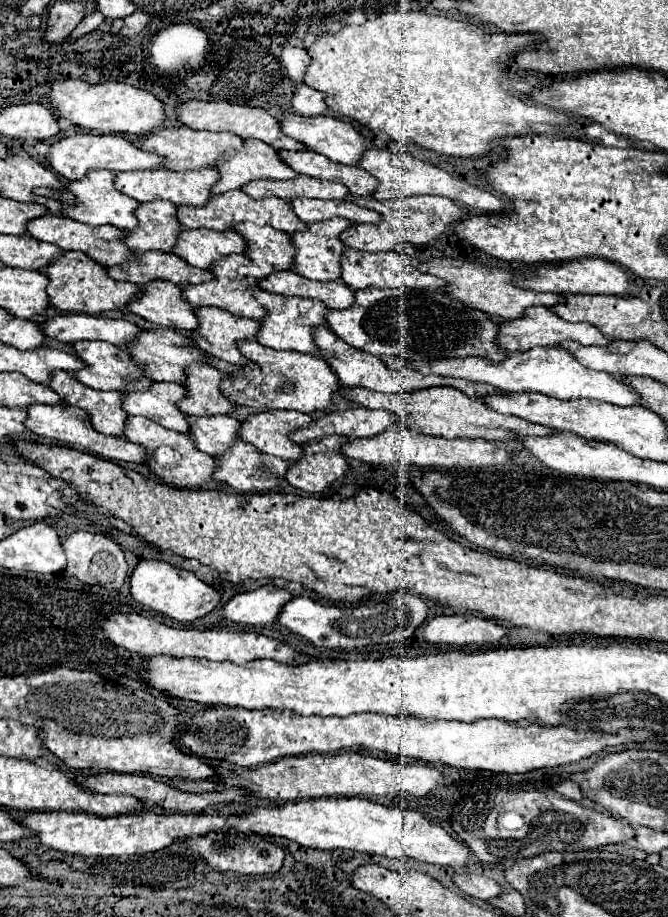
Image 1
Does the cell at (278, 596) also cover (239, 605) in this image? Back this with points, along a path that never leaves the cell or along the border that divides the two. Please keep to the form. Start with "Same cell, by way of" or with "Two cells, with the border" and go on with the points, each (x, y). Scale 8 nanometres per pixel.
Same cell, by way of (258, 603)

